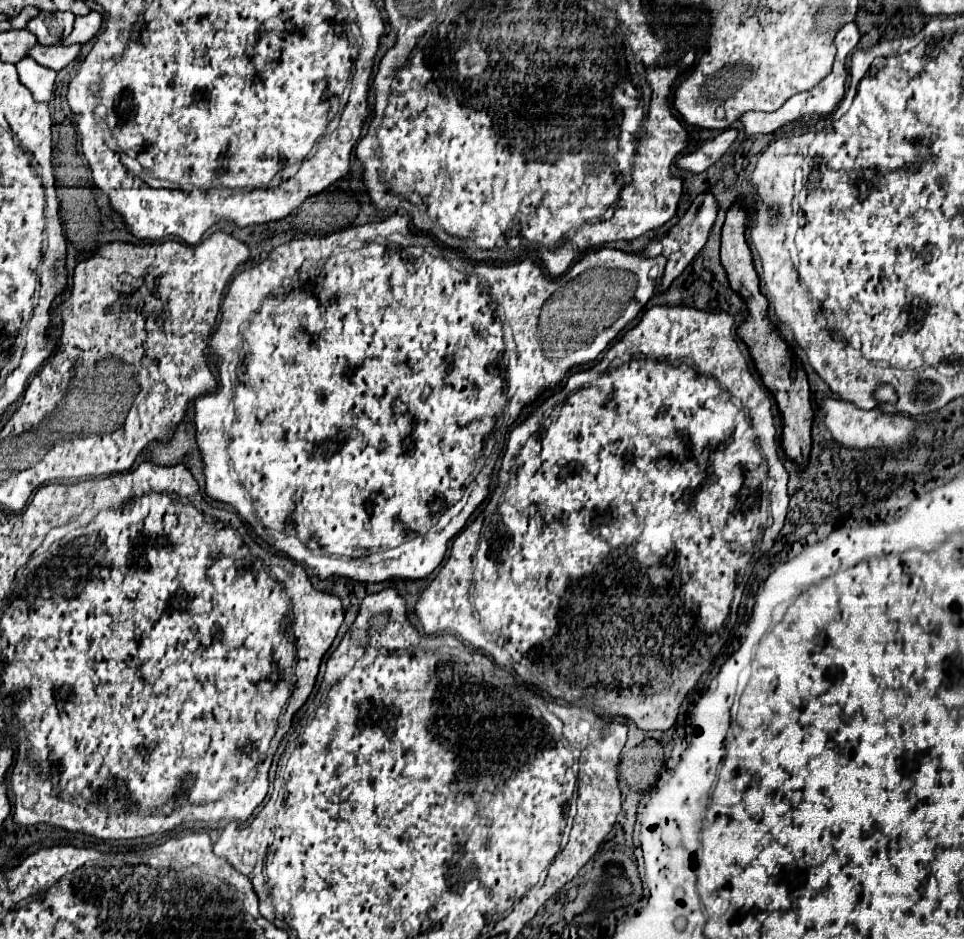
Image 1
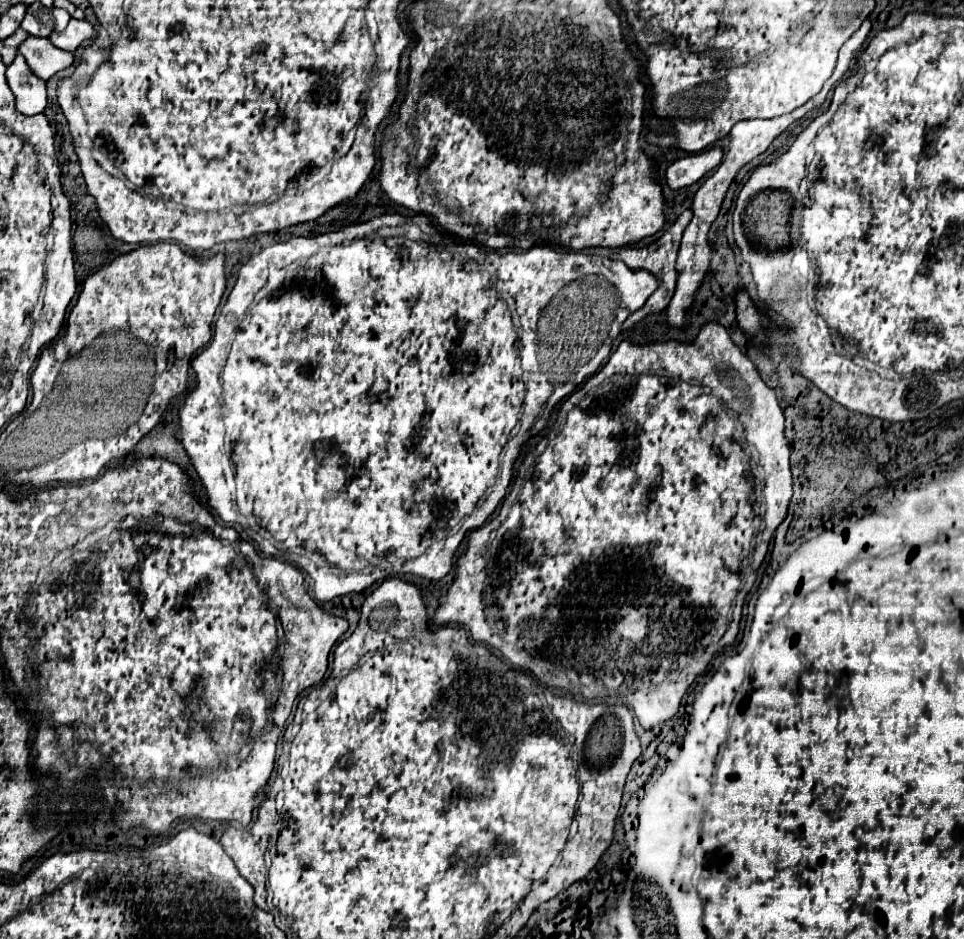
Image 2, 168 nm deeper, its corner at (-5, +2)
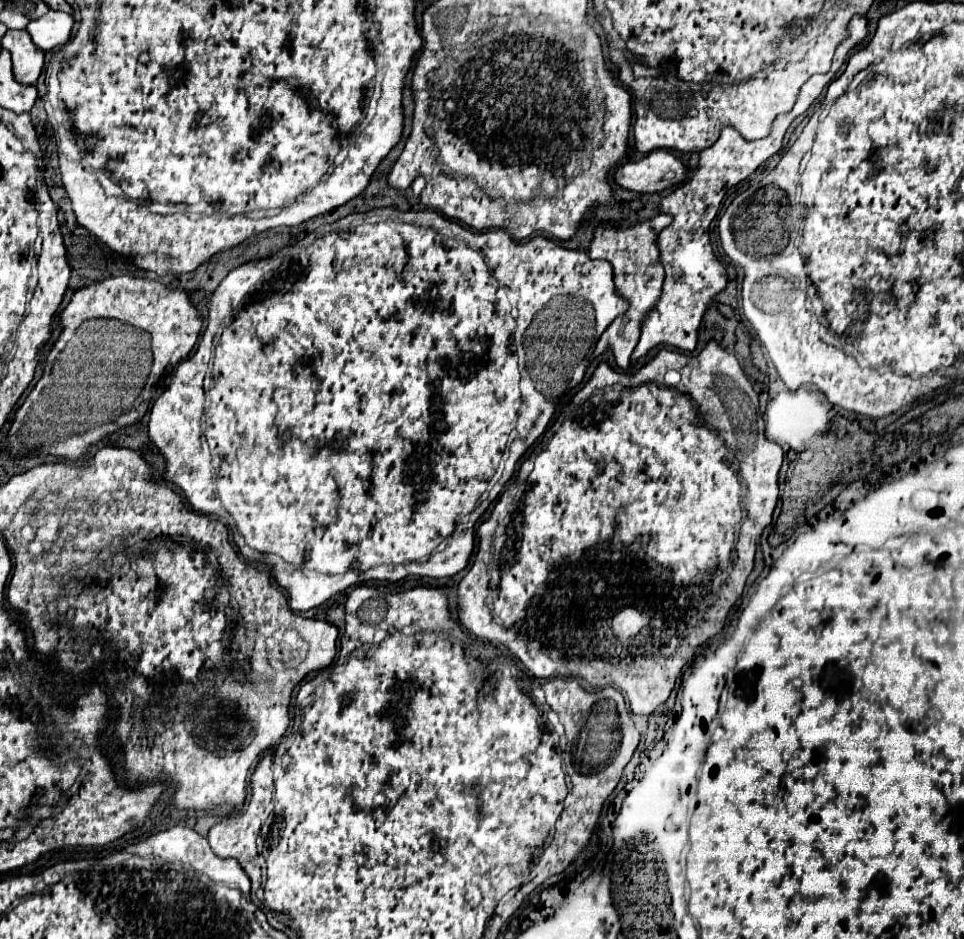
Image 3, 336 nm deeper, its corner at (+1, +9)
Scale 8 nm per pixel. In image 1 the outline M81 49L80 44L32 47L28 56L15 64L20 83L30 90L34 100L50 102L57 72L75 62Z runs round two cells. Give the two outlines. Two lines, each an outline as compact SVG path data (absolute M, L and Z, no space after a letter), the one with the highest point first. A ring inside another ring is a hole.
M80 44L36 45L32 47L31 51L28 51L28 56L34 59L36 63L40 63L40 65L44 65L44 67L49 67L49 69L60 72L70 63L77 60L81 49Z
M30 56L15 64L20 83L30 90L32 98L38 102L50 102L53 99L57 71L36 63Z

